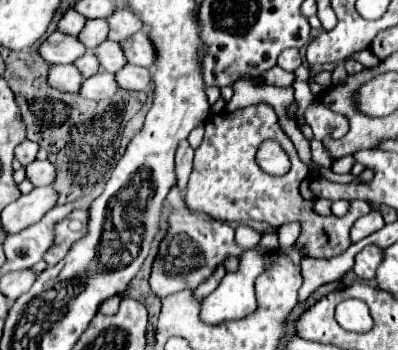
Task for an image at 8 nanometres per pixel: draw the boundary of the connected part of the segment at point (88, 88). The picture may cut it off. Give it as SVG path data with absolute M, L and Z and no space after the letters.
M101 71L89 79L85 79L85 83L81 85L81 95L85 95L85 99L109 99L113 97L117 91L117 81L115 75Z

